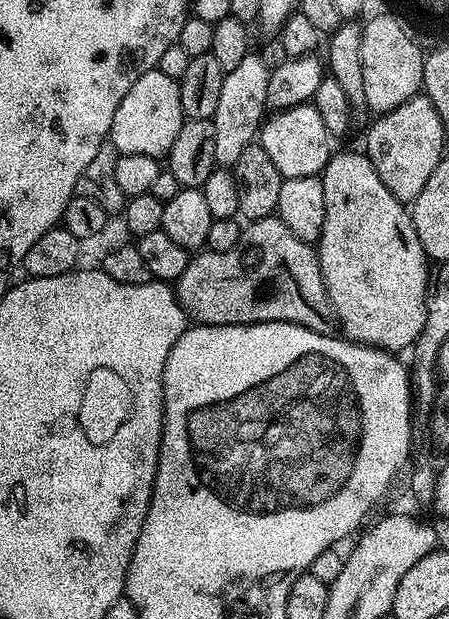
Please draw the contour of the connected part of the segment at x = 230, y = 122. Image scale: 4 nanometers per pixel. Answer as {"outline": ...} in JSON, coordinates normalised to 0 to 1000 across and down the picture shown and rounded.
{"outline":[[[555,86],[539,92],[532,105],[503,116],[494,131],[494,152],[486,157],[486,176],[470,189],[477,202],[477,254],[483,271],[523,271],[530,254],[539,254],[539,241],[555,237],[577,220],[592,191],[592,137],[599,113],[599,103],[588,103],[570,86]]]}

